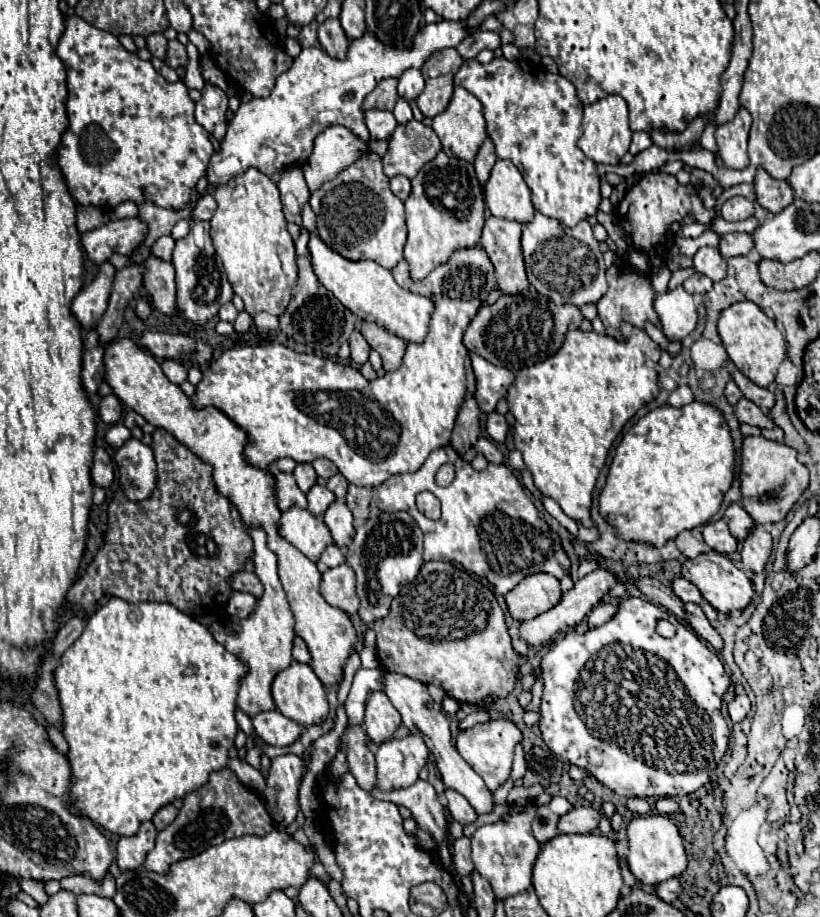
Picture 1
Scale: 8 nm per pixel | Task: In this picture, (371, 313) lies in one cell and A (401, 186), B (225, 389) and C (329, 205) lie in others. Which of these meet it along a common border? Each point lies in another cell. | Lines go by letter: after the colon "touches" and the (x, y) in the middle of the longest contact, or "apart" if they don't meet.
A: apart
B: touches (421, 296)
C: touches (350, 258)

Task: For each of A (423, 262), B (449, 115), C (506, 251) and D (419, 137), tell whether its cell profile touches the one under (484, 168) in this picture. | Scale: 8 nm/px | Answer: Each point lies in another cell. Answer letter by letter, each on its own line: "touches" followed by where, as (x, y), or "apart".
A: touches (475, 174)
B: touches (479, 148)
C: apart
D: apart

